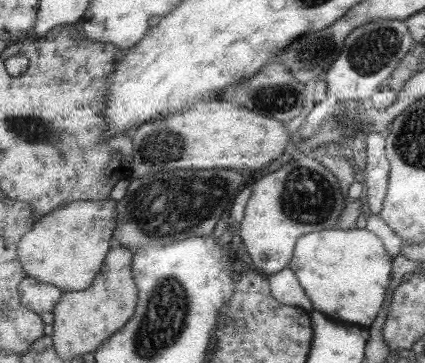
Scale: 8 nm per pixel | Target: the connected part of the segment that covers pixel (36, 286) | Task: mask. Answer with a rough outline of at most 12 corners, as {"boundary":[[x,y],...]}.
{"boundary":[[28,276],[21,301],[29,310],[54,312],[65,293],[53,283]]}

